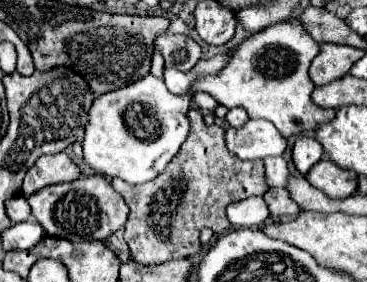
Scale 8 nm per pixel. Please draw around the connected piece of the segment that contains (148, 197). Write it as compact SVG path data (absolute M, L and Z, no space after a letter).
M198 108L188 112L190 134L182 144L172 164L164 168L156 180L148 184L130 186L124 180L112 180L114 190L126 200L130 208L128 222L124 226L124 240L130 250L130 260L138 264L164 264L170 260L194 256L200 252L200 232L210 228L214 234L222 234L232 228L226 218L226 206L250 196L266 194L264 162L244 162L224 148L224 128L208 126Z

